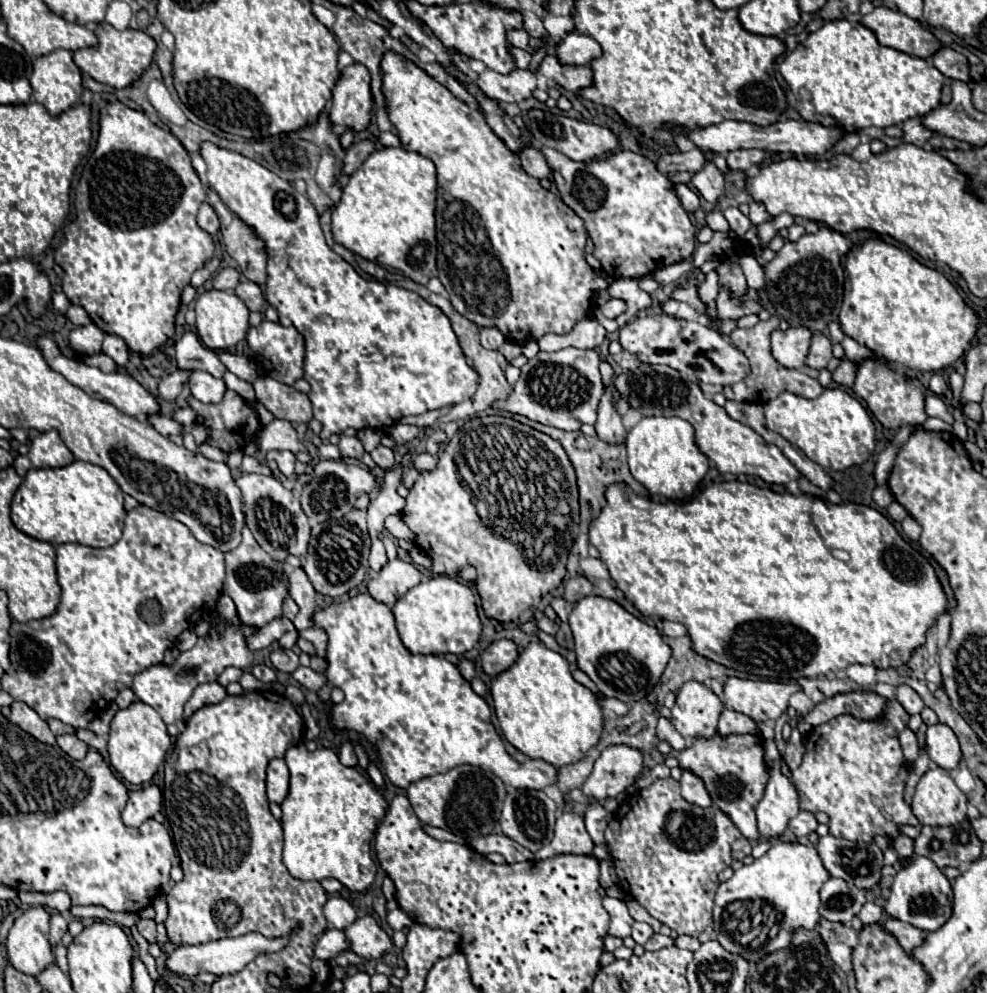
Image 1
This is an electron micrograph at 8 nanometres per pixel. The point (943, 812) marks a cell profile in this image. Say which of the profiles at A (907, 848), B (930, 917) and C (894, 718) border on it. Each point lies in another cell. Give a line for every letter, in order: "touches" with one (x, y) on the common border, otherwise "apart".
A: apart
B: apart
C: touches (915, 815)

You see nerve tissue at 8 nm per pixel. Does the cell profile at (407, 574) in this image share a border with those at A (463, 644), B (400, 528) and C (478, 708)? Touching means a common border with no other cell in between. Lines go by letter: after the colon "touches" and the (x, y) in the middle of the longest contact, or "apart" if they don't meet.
A: touches (406, 592)
B: apart
C: touches (378, 600)

